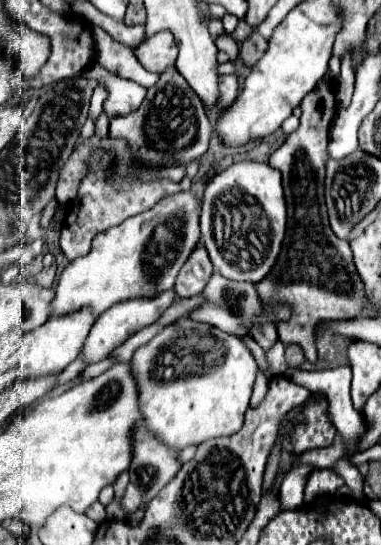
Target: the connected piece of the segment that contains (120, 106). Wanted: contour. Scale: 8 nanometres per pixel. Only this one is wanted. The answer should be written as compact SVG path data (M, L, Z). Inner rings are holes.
M93 63L85 71L85 75L95 77L99 83L105 85L105 89L109 93L107 101L105 101L105 113L109 119L113 119L115 115L127 115L133 109L137 109L139 103L143 101L143 95L147 93L145 87L137 87L137 83L119 79L117 75L103 71L103 67L99 67L99 63Z

